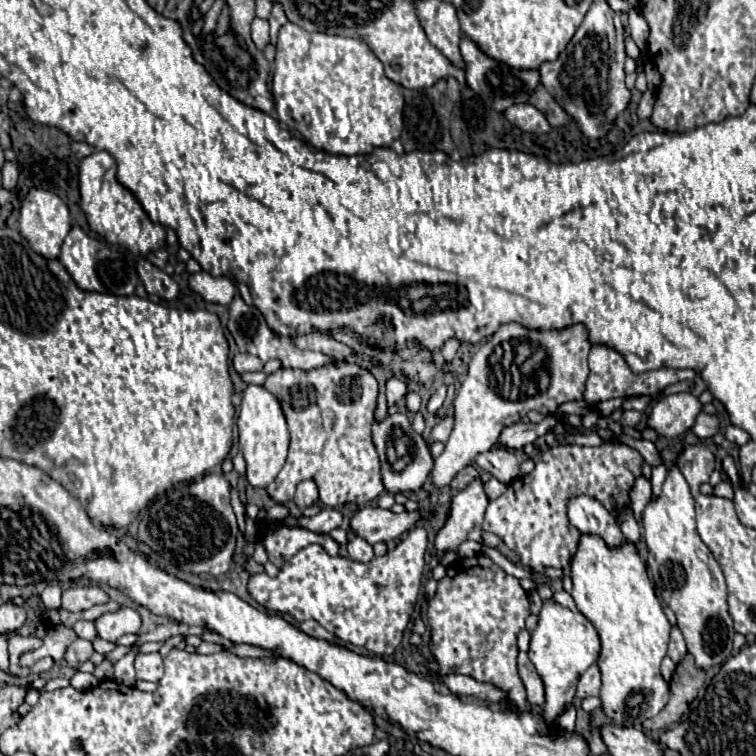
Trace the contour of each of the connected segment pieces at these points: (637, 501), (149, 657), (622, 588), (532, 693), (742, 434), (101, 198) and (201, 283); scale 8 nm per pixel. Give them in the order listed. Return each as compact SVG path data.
M640 476L640 478L636 478L636 482L630 488L630 504L632 504L636 520L640 520L640 514L644 510L644 506L648 504L648 498L652 498L652 484L648 478Z
M138 654L136 656L136 678L146 682L158 682L164 674L160 654Z
M580 534L570 576L574 584L570 594L602 640L598 656L602 672L602 710L616 724L638 728L646 718L656 716L670 696L668 684L660 674L660 662L666 656L672 624L656 598L646 574L646 564L636 544L628 540L610 548L604 538L596 534Z
M520 652L520 656L518 656L518 672L520 672L520 678L526 686L528 702L532 706L542 706L544 704L544 686L542 686L542 680L536 674L536 668L532 666L526 652Z
M728 426L728 428L726 428L726 438L742 446L742 444L746 444L746 442L750 440L750 434L748 434L746 430L738 428L738 426Z
M100 150L80 162L80 198L90 228L108 242L126 246L134 254L148 254L166 244L166 228L154 224L142 210L138 198L116 180L116 162L112 154Z
M198 272L192 274L190 278L190 288L198 292L204 300L208 302L218 302L228 306L236 294L236 284L228 276L210 276L208 272Z

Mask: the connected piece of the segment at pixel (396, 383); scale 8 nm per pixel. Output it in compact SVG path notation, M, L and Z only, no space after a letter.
M390 376L388 382L386 382L386 396L388 396L388 406L394 408L404 396L408 394L408 388L406 388L406 382L396 378L396 376Z

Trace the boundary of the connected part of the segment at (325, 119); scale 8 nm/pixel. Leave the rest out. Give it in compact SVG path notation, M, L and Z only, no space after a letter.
M286 22L280 28L272 82L278 120L296 130L316 150L344 156L366 156L374 148L390 146L402 132L404 98L400 94L400 88L400 84L386 78L382 62L376 58L366 42L358 38L330 36L324 32L306 32L292 22Z

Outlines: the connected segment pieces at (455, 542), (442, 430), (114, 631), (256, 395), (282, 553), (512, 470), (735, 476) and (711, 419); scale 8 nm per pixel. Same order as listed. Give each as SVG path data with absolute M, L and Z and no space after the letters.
M482 478L472 480L464 490L460 490L452 498L450 516L434 542L438 556L442 554L442 550L458 550L460 542L464 540L482 542L482 520L488 502L490 500L484 492Z
M444 418L438 426L434 426L434 428L430 430L426 442L428 442L428 444L434 444L434 442L442 442L442 444L444 444L444 442L448 440L450 432L452 432L452 418Z
M120 608L118 612L106 612L96 622L96 632L100 638L116 642L118 638L138 632L142 626L140 614L134 608Z
M248 386L242 394L242 410L238 416L238 434L240 434L240 450L246 458L246 480L252 486L266 488L276 474L282 470L286 462L286 452L290 444L290 434L288 434L288 424L286 416L282 412L282 406L278 398L268 392L264 386Z
M260 522L260 542L268 554L268 560L282 568L294 554L298 554L308 544L320 544L330 556L340 554L340 544L332 540L328 534L318 534L308 528L300 526L286 526L286 524L262 524Z
M494 446L488 452L482 452L474 458L474 464L486 472L490 472L494 478L498 478L504 484L510 484L520 476L518 460L512 450L504 446Z
M726 456L726 458L722 460L722 468L724 468L726 476L730 478L730 482L732 482L734 486L738 486L738 484L740 484L740 474L738 474L738 466L736 466L736 462L734 462L732 456Z
M700 412L698 418L696 418L696 424L692 428L692 432L698 436L698 438L712 438L714 434L718 434L720 430L720 420L712 414L706 414L706 412Z

